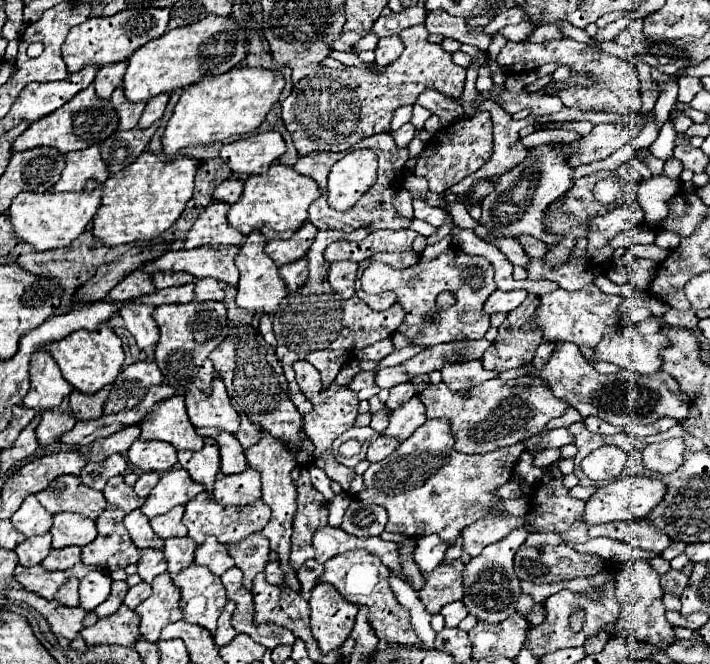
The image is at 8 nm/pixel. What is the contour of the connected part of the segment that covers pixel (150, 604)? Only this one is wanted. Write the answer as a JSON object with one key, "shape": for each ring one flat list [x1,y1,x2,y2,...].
{"shape":[[160,574,152,582,152,594,142,604,138,604,136,614,140,616,140,634,148,642,160,640,160,630,180,620,180,608,178,608,180,592,176,586,172,586,172,580,168,574]]}

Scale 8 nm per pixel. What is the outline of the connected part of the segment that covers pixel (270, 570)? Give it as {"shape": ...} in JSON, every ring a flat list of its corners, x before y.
{"shape":[[268,562,264,574,266,574,266,580,268,580,270,584,278,584,278,582,282,580,282,570,280,570,278,562]]}

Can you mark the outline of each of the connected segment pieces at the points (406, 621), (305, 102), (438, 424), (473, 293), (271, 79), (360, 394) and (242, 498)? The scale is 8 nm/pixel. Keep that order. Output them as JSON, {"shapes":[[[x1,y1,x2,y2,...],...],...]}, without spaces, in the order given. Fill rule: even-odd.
{"shapes":[[[352,550,338,556,332,556,324,564,324,572,318,578,318,582,332,584,348,602,360,606,366,604,370,608,368,620,376,632,376,636,388,644,400,644,400,646,416,646,418,638,412,630,408,612,398,604,394,592,388,586,388,566,380,562,378,556,366,552,366,550]],[[422,24,410,26,404,30,404,34,400,34,400,38,404,42,404,52,396,62,384,66,382,72,364,66,352,66,344,70,322,67,319,72,302,78,292,88,290,96,282,102,282,120,292,134,300,156,316,150,342,152,366,136,390,132,392,112,404,104,414,104,426,86,433,86,445,96,455,99,461,97,466,68,454,64,452,56,438,44,428,42,428,30]],[[438,418,426,420,388,458,370,464,362,474,366,488,356,498,386,508,388,532,398,532,408,538,438,534,452,546,464,526,492,514,508,516,492,506,498,502,494,492,512,478,522,452,524,444,520,442,488,454,456,454,456,450,452,450,452,434,448,434,448,422]],[[450,246,446,252,442,252,432,262,418,262,416,266,410,266,406,270,396,270,384,262,372,262,364,274,362,274,362,288,364,292,378,294,380,290,394,290,396,302,402,304,406,318,400,324,398,332,414,338,414,344,422,346,436,346,442,342,458,342,458,340,480,340,490,328,488,316,482,312,482,306,486,298,496,290,494,278,484,278,484,286,474,288,464,280,466,268,492,268,490,262,482,256,468,256,458,246],[412,278,418,278,414,284,410,284],[442,288,454,292,456,304,444,312,436,310,436,296,442,292]],[[234,68,214,78,202,78,186,88,180,96,168,126,162,136,162,150,166,158,174,158,178,150,196,144,224,142,232,136,254,132,266,118,272,104,284,88,284,78,278,72,264,68]],[[358,372,352,378,352,382,348,384,348,388,356,394,358,400,368,400,370,396,374,396,374,394,380,392,380,388,376,388,376,384,374,384,374,376,376,374,372,374,372,372]],[[252,468,240,474,218,474,214,482,214,500,222,506,248,506,260,500,260,474]]]}

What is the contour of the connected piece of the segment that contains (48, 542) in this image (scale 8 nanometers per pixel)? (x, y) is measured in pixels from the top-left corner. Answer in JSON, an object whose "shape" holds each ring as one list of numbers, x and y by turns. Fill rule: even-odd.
{"shape":[[44,534,44,536,32,536,32,538,26,538,22,544,18,544,14,548,14,552,18,554,20,558,20,564,24,568,32,568,32,566,38,566,52,550,52,536,50,534]]}

